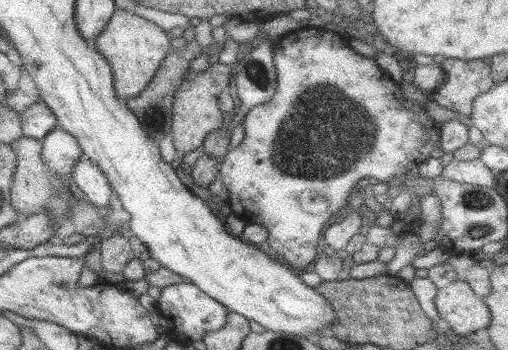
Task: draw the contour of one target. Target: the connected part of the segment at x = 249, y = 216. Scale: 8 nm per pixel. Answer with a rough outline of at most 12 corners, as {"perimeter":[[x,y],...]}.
{"perimeter":[[349,38],[274,43],[221,161],[231,211],[305,269],[354,185],[440,149]]}

